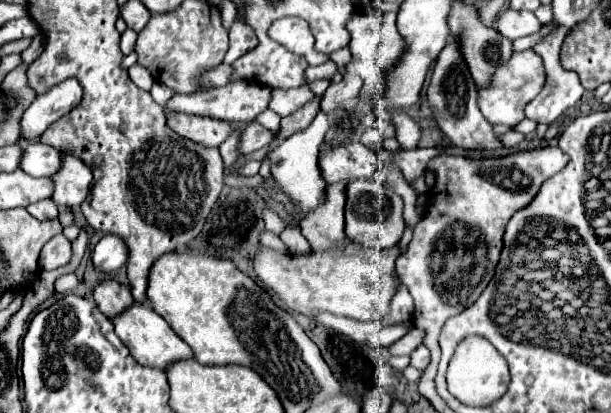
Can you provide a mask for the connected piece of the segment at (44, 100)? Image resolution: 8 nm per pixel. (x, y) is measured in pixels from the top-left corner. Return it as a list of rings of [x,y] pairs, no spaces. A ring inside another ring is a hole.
[[[66,78],[46,94],[36,96],[36,100],[30,104],[30,108],[26,108],[22,116],[20,136],[28,142],[36,142],[50,124],[66,116],[82,102],[82,94],[82,84],[76,78]]]

